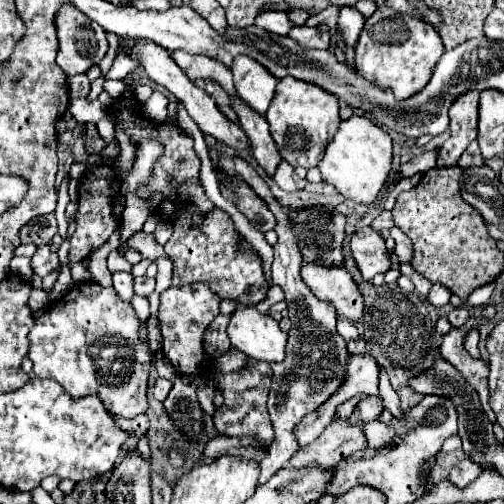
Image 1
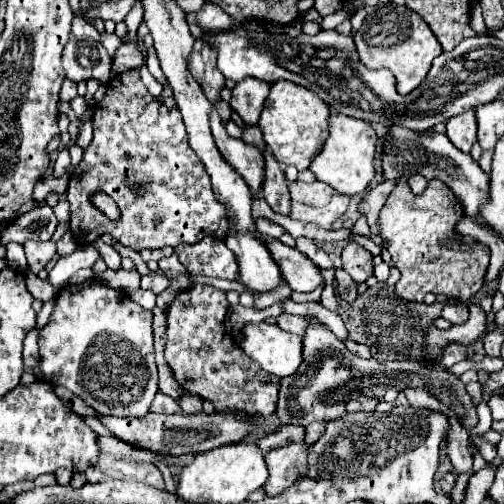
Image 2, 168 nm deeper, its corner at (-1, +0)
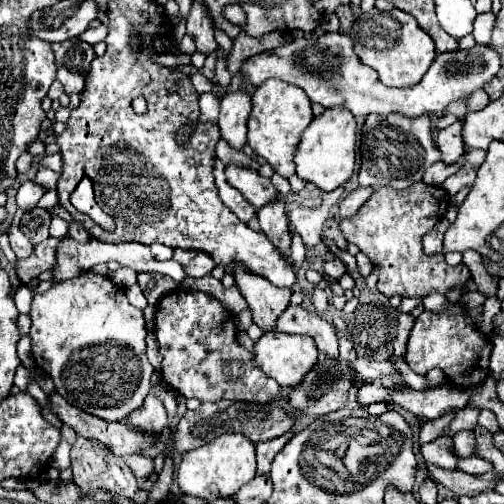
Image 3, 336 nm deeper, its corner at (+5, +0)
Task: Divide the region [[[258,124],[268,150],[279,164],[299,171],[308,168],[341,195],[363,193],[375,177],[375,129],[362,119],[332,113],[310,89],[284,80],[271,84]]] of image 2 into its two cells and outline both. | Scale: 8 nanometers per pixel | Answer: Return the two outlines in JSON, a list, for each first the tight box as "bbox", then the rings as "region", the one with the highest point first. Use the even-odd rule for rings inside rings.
[{"bbox":[258,80,331,171],"region":[[[279,80],[271,84],[258,124],[263,132],[265,144],[277,162],[283,167],[292,166],[303,171],[310,167],[311,160],[319,154],[325,144],[331,115],[327,103],[316,93],[293,82]]]},{"bbox":[308,113,377,196],"region":[[[332,113],[329,119],[327,140],[319,154],[311,160],[308,167],[315,177],[330,185],[337,193],[353,196],[363,193],[375,177],[375,155],[377,151],[377,133],[371,125],[362,119],[349,117],[343,113]]]}]

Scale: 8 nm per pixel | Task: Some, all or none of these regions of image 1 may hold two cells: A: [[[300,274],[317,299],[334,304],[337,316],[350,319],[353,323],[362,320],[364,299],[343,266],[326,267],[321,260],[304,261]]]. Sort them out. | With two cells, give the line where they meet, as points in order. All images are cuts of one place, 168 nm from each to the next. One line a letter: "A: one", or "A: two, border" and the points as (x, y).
A: one

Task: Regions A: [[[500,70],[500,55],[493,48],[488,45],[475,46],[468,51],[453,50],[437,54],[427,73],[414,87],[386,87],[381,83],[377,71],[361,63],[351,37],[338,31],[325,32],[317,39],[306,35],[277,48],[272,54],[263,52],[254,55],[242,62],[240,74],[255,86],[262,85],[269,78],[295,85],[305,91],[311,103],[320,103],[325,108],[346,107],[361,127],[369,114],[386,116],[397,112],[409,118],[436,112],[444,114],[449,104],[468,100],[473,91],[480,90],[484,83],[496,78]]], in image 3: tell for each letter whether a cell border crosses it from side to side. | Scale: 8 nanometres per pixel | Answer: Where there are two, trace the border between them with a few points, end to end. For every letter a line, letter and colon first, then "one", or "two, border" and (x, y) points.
A: one

